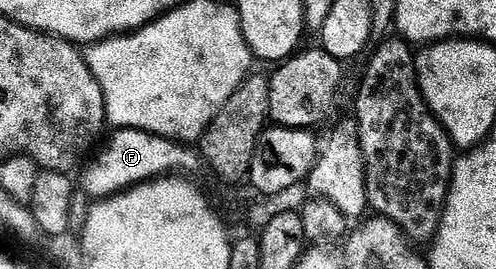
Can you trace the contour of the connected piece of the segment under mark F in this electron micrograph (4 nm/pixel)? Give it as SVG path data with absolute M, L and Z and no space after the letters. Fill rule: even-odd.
M120 129L113 135L115 137L107 143L106 150L81 170L81 192L83 189L93 199L117 197L119 193L125 193L136 185L145 185L147 181L156 181L171 175L190 175L186 173L200 165L199 154L190 150L193 148L177 141L169 141L167 137L157 137L143 129Z

